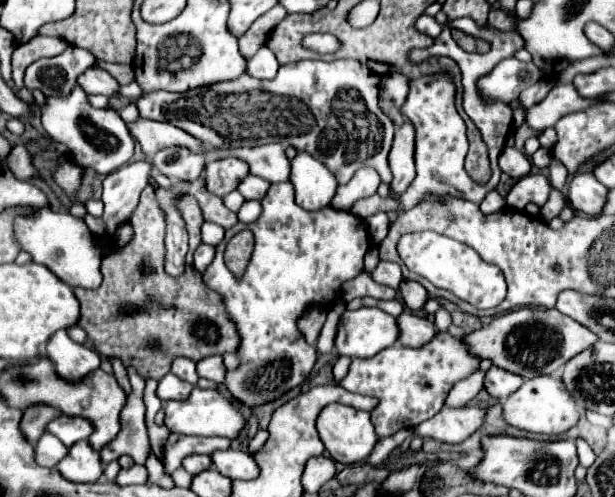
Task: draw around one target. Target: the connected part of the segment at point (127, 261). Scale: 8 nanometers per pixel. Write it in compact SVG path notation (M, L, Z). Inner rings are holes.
M147 186L141 192L141 202L135 208L133 216L131 216L131 226L135 230L133 240L121 248L121 250L113 250L113 248L103 248L103 284L97 290L83 290L83 288L75 288L75 296L81 302L81 312L83 318L79 320L79 326L89 334L89 340L93 342L95 350L107 358L117 356L123 360L125 366L135 366L137 372L143 378L155 378L161 380L169 368L175 356L187 356L191 360L201 360L213 354L225 354L225 352L237 352L239 348L239 334L237 328L233 324L233 320L229 318L223 298L207 288L203 284L201 274L195 270L193 266L193 252L195 248L201 244L201 224L203 224L203 214L199 208L193 208L193 212L189 210L189 262L187 262L187 272L179 278L169 276L163 270L163 260L165 260L165 246L163 246L163 238L165 238L165 220L163 220L163 212L159 212L155 194L153 194L153 186ZM149 298L155 298L155 302L149 302Z

